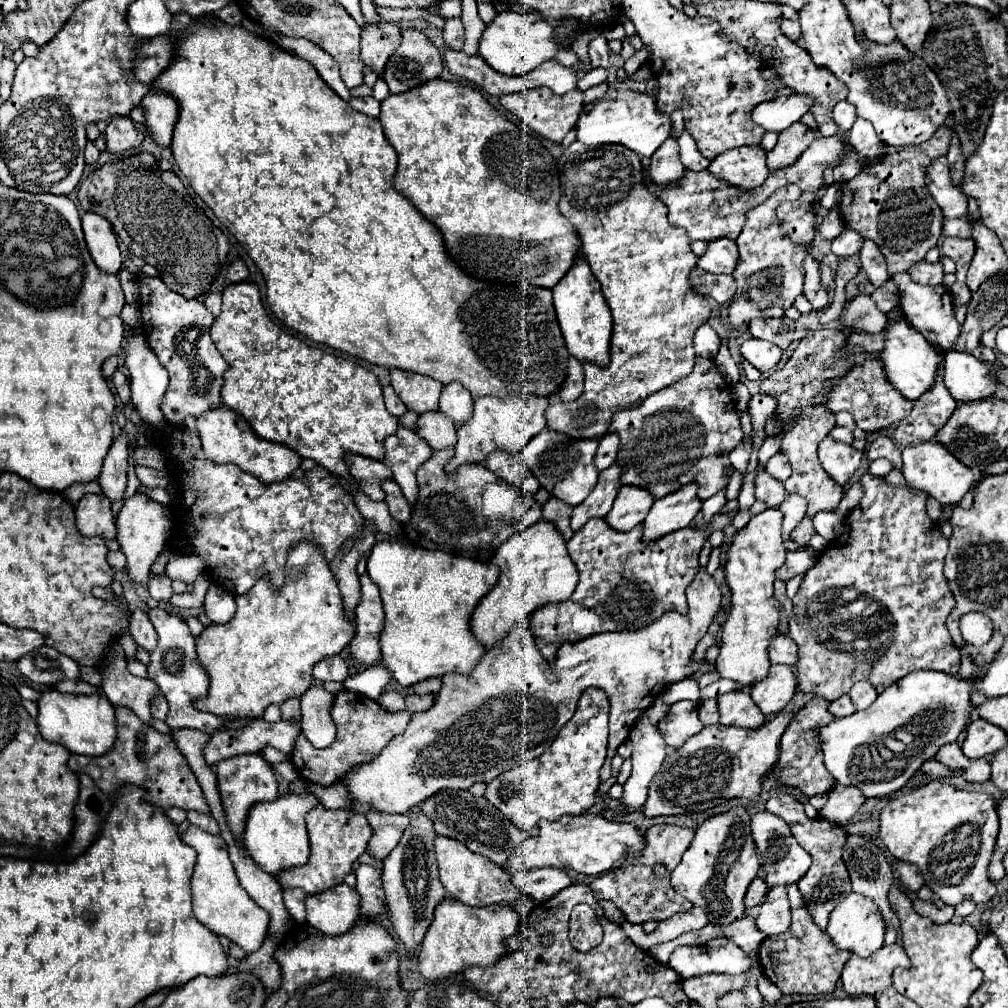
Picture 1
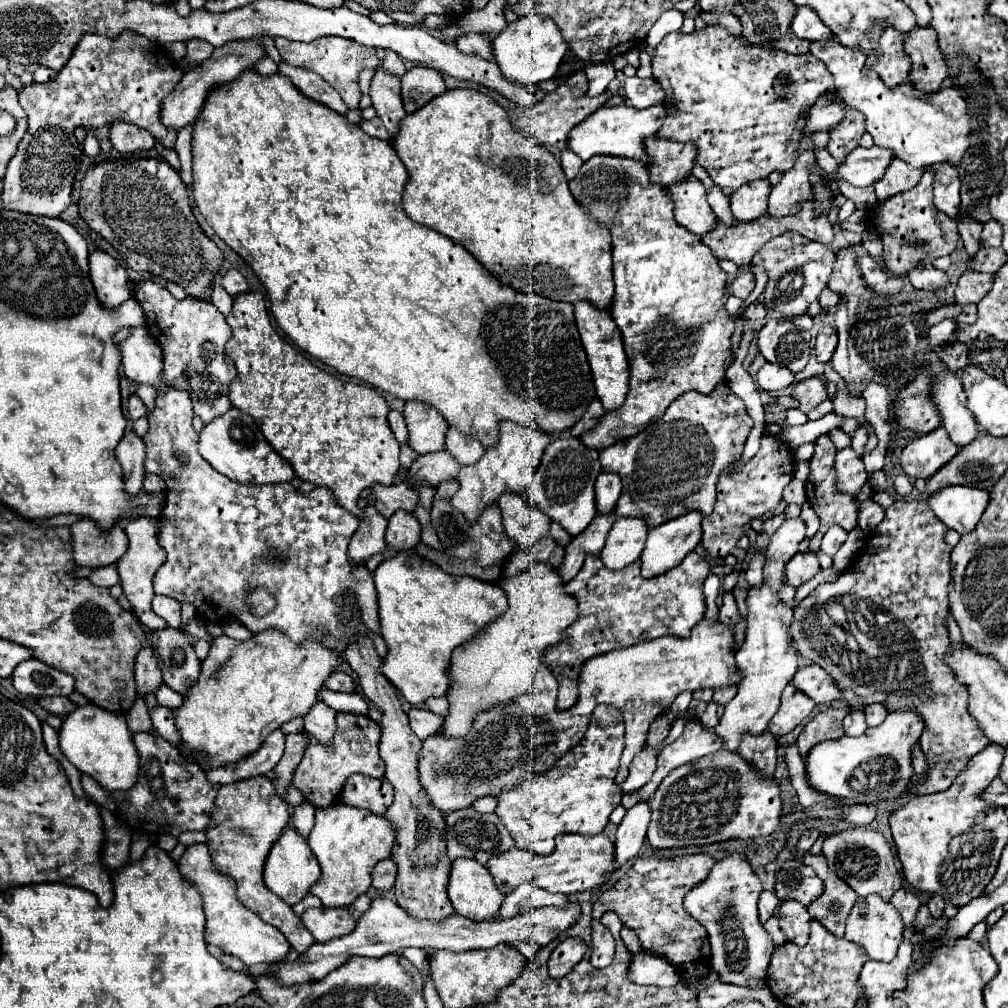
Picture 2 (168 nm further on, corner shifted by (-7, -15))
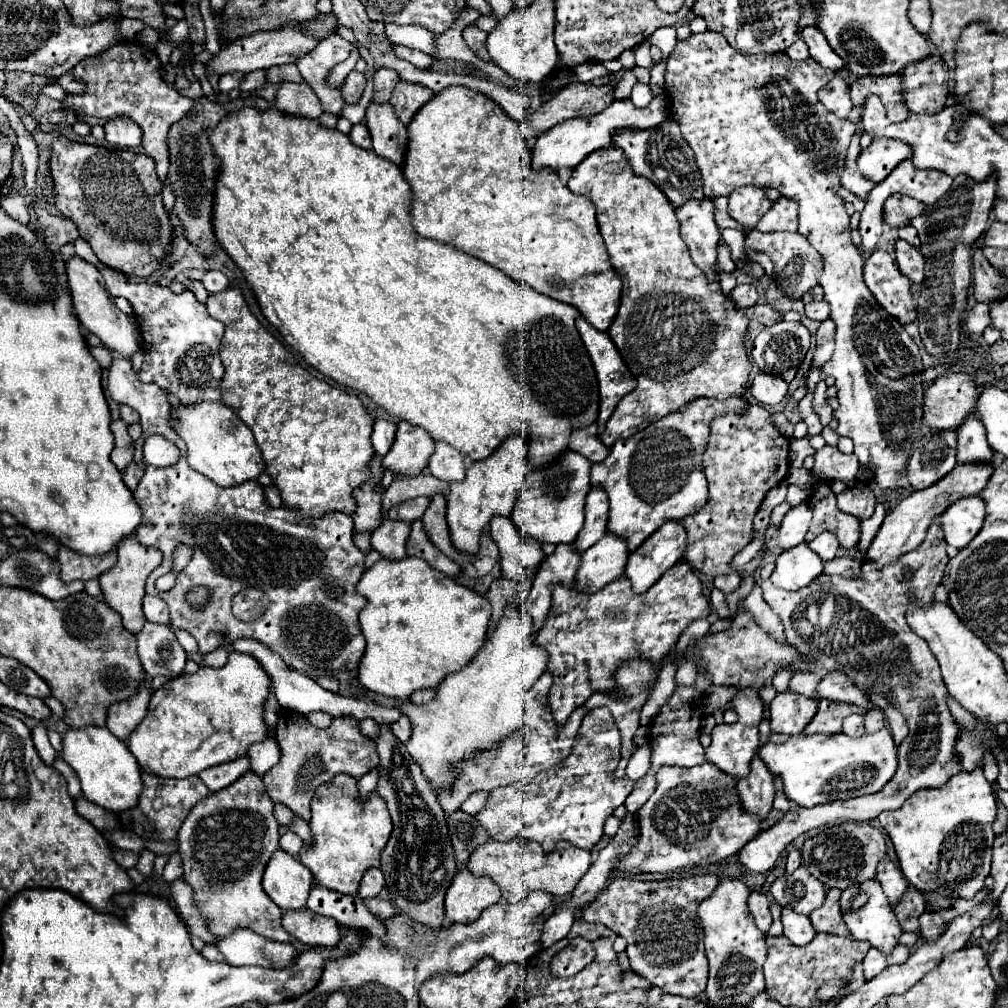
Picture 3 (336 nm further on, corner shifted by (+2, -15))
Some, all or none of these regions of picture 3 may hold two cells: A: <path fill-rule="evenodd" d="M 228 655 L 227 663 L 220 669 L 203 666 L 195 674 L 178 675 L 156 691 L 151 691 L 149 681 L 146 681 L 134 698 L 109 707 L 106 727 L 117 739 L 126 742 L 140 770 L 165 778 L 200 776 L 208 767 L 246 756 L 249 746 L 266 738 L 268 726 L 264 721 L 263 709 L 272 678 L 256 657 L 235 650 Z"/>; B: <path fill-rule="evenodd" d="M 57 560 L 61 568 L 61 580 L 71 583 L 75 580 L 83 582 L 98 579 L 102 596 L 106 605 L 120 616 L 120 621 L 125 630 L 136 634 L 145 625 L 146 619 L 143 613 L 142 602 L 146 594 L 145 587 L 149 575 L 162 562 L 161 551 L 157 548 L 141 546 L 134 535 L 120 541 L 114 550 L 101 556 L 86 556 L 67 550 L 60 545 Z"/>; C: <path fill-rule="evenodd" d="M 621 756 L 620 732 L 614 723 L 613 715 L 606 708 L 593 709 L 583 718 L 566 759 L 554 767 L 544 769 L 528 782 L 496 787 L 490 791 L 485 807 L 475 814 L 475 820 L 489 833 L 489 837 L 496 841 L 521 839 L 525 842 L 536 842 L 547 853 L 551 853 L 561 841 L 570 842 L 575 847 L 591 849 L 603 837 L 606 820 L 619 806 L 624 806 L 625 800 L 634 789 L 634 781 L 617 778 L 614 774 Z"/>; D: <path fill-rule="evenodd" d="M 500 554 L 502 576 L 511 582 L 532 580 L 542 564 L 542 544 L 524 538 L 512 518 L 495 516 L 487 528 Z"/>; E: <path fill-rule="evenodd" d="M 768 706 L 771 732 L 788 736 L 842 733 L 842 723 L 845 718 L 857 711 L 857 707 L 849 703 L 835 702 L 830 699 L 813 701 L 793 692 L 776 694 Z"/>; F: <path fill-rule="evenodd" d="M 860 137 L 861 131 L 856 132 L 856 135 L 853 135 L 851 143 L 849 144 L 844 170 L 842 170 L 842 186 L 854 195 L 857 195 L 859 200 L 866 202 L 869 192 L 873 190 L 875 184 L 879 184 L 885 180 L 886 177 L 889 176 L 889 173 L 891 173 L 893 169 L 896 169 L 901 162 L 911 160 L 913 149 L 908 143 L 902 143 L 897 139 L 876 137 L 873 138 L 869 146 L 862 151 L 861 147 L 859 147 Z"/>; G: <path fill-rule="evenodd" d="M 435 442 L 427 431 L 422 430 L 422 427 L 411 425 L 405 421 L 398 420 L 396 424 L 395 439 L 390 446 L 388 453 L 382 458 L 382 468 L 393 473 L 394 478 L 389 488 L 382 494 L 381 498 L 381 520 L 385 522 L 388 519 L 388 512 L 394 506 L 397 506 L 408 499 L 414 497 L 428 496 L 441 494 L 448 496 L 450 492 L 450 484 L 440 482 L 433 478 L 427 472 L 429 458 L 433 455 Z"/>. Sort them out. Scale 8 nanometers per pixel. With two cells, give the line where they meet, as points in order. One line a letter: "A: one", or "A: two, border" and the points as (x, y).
A: two, border (152, 691), (148, 698), (148, 704), (145, 707), (145, 715), (133, 728), (126, 741)
B: two, border (115, 549), (116, 560), (97, 578)
C: one
D: one
E: two, border (818, 701), (817, 710), (802, 733)
F: two, border (861, 150), (856, 158), (856, 166), (866, 177), (875, 183)
G: two, border (426, 471), (412, 477), (394, 477)

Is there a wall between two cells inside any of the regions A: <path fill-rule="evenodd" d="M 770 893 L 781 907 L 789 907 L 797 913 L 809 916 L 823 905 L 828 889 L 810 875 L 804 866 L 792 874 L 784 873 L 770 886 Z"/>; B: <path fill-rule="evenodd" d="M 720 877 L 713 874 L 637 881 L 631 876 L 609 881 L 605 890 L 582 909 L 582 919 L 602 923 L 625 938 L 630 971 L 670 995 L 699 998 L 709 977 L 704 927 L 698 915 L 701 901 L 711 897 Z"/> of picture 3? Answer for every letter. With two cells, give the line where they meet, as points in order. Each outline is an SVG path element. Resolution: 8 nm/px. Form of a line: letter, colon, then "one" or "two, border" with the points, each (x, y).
A: one
B: one

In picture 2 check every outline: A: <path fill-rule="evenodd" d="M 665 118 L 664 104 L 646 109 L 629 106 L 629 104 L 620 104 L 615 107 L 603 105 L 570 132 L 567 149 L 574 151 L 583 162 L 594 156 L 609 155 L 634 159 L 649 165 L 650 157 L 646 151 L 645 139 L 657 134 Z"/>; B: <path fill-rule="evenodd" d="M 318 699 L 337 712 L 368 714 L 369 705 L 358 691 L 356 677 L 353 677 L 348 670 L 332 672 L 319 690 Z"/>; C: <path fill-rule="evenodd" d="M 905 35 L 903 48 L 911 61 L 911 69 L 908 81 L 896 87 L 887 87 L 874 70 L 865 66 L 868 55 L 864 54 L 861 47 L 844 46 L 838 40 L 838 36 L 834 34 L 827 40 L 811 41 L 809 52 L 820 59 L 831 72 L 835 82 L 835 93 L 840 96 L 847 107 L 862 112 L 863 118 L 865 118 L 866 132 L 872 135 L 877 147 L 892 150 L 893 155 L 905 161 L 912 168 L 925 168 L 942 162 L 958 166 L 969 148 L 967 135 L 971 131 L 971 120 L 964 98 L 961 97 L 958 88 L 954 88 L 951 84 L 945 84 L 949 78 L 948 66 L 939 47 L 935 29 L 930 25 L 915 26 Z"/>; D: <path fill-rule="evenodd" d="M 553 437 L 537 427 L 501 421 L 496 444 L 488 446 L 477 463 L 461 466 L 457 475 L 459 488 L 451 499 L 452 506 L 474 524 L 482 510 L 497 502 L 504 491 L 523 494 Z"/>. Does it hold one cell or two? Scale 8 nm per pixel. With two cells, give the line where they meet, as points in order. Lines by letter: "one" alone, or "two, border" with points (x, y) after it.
A: one
B: two, border (323, 687), (325, 686), (329, 690), (334, 691), (357, 691)
C: two, border (907, 81), (924, 91), (934, 91), (944, 83)
D: one

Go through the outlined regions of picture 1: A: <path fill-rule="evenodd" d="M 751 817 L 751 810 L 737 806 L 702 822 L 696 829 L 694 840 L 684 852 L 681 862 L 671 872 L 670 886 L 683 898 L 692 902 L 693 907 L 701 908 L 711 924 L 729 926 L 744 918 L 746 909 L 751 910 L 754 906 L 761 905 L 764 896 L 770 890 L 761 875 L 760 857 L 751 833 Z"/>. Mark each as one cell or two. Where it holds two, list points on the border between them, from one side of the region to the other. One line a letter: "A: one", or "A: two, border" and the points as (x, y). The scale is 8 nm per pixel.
A: two, border (760, 874), (750, 882), (746, 889), (743, 898), (746, 908)

